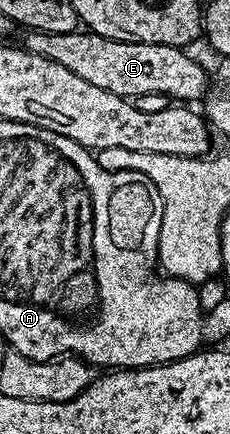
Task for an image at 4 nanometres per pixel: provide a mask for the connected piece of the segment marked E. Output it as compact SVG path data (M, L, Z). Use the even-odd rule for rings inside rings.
M31 30L26 35L21 44L27 51L49 58L65 66L65 70L73 70L77 78L85 78L85 82L101 86L101 90L109 90L109 94L128 98L141 94L165 94L175 102L195 102L191 100L199 99L202 101L208 95L206 70L193 57L186 56L183 48L175 48L171 44L125 42L105 38L90 30L73 32Z

